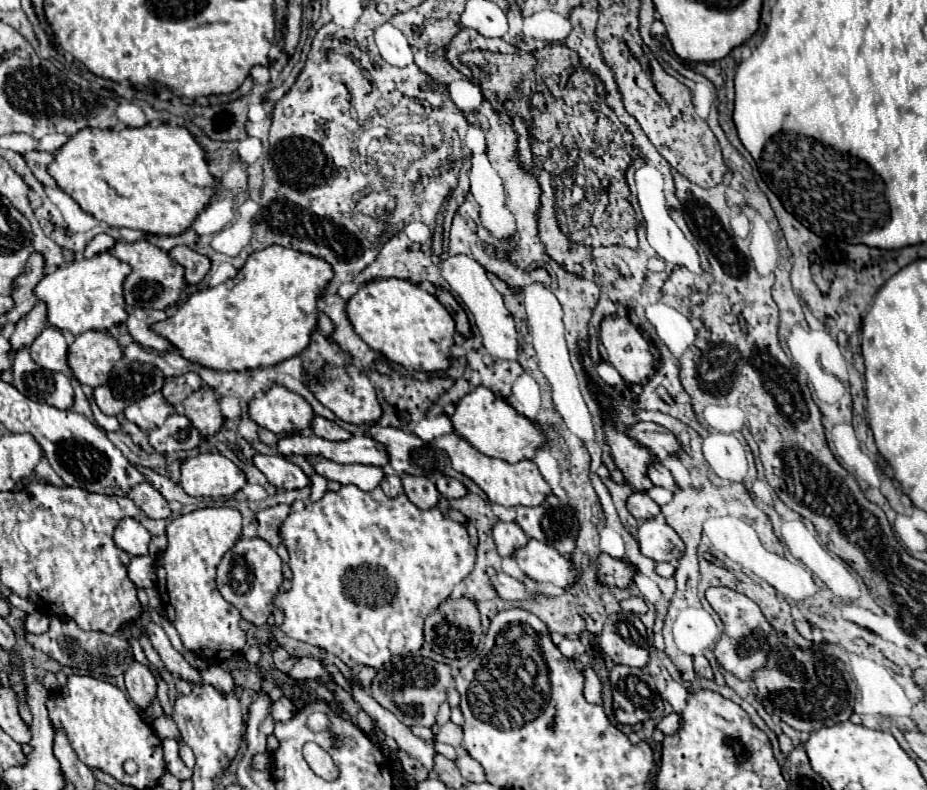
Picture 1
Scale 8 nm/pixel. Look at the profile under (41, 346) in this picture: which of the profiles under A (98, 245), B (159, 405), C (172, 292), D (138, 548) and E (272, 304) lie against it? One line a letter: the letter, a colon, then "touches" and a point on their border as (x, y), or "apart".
A: apart
B: apart
C: apart
D: apart
E: apart

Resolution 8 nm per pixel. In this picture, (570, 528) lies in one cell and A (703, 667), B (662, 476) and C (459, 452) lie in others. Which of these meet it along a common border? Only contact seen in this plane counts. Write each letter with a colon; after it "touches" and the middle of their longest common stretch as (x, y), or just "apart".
A: apart
B: apart
C: touches (533, 506)

